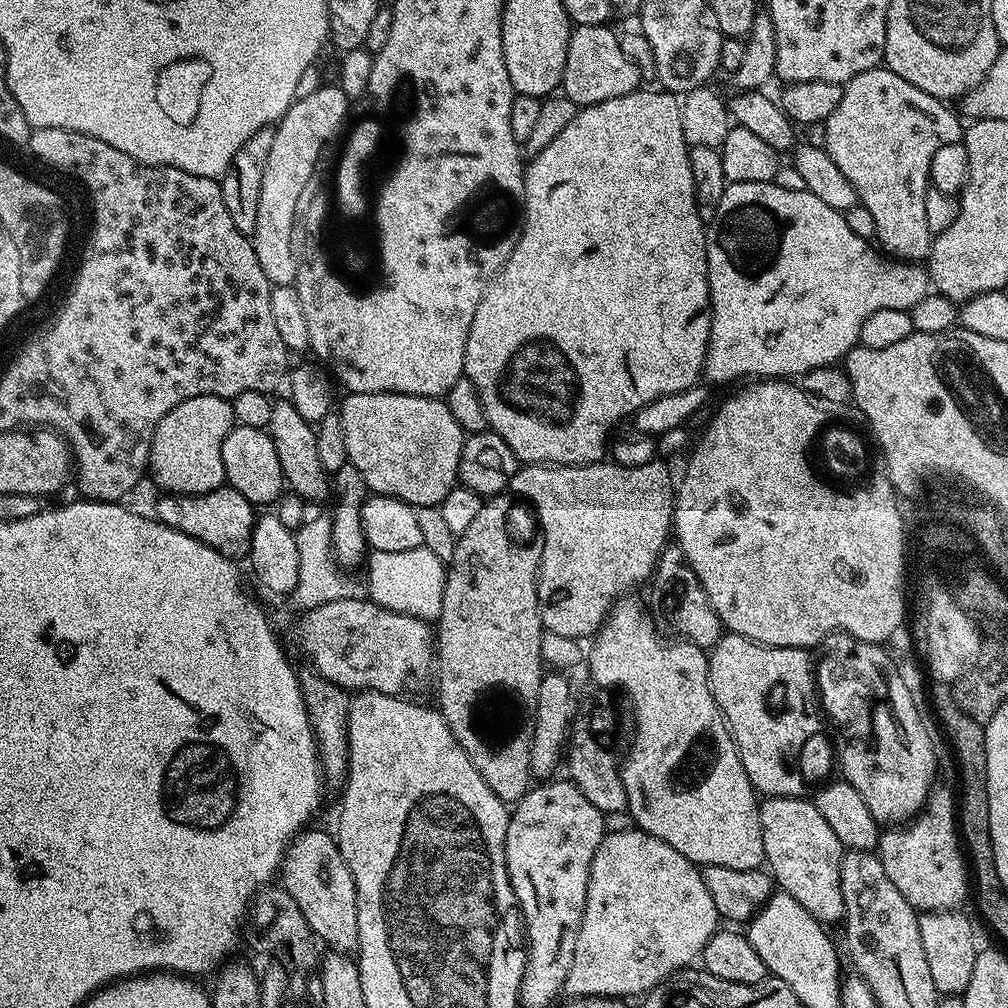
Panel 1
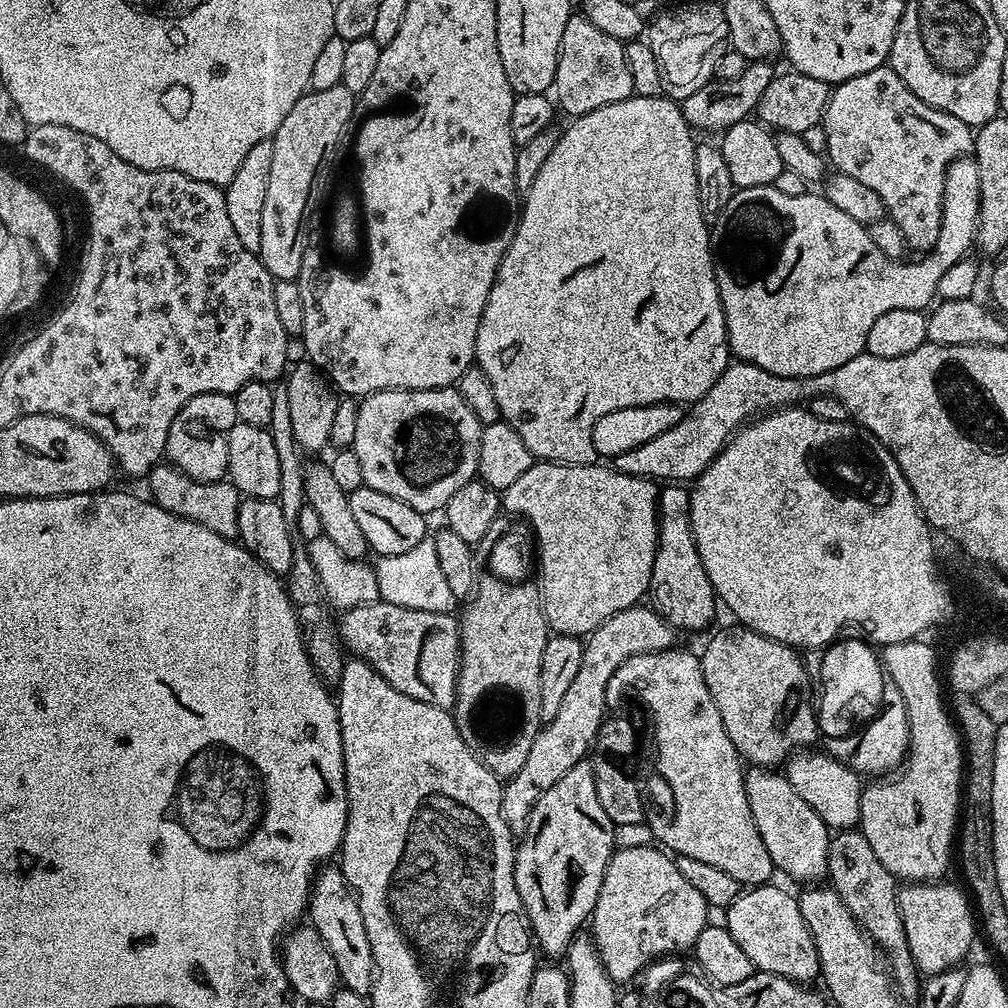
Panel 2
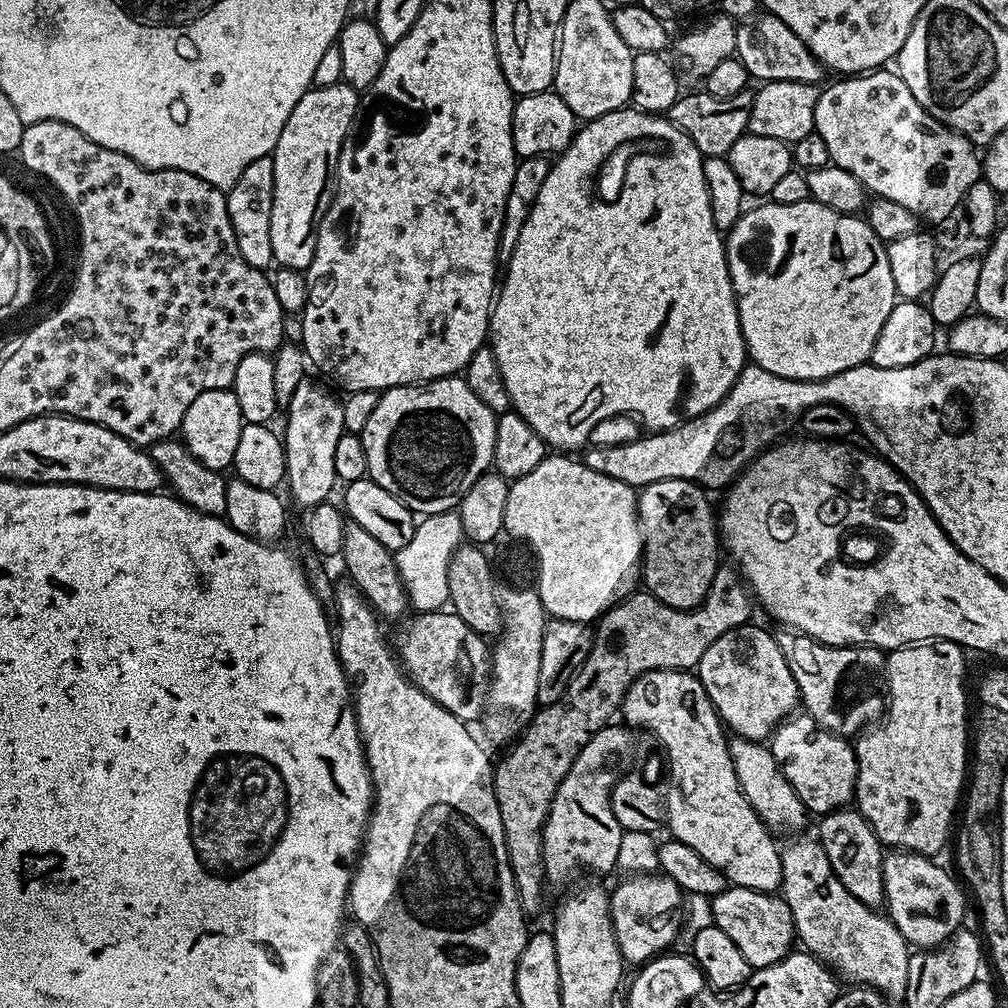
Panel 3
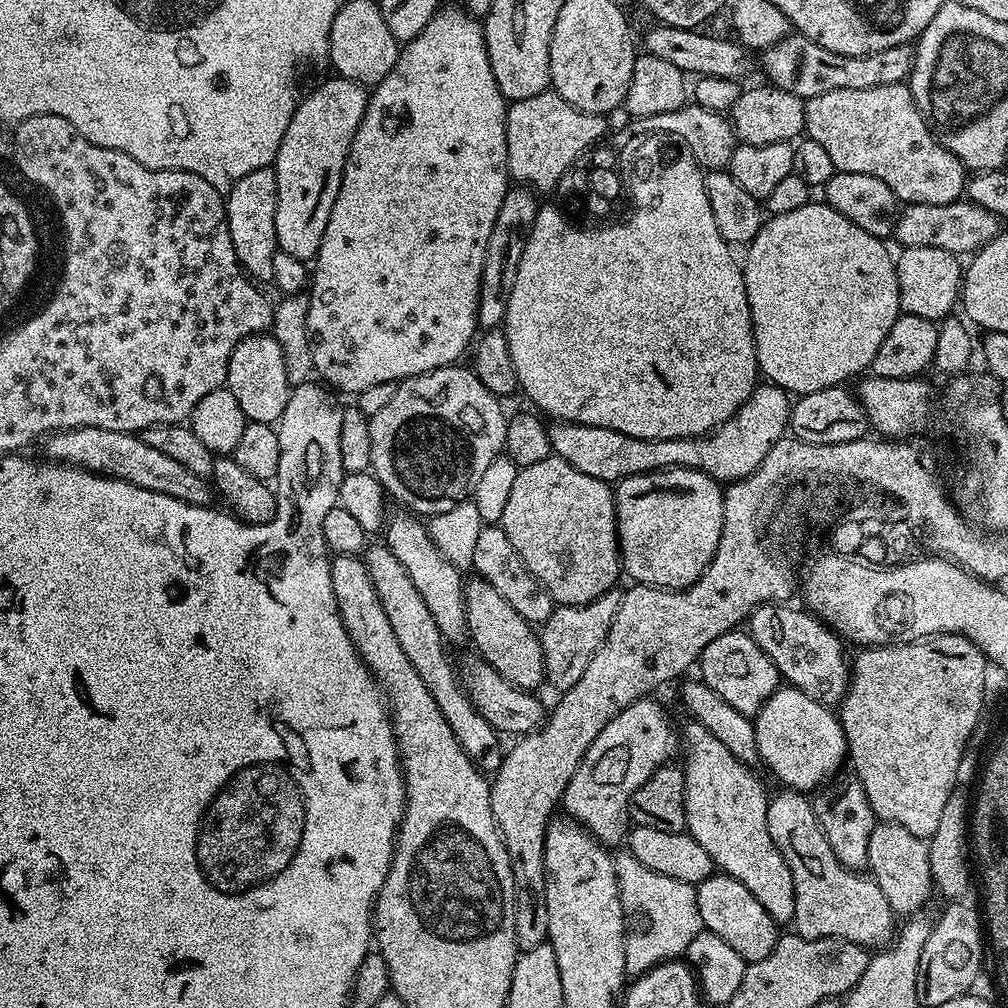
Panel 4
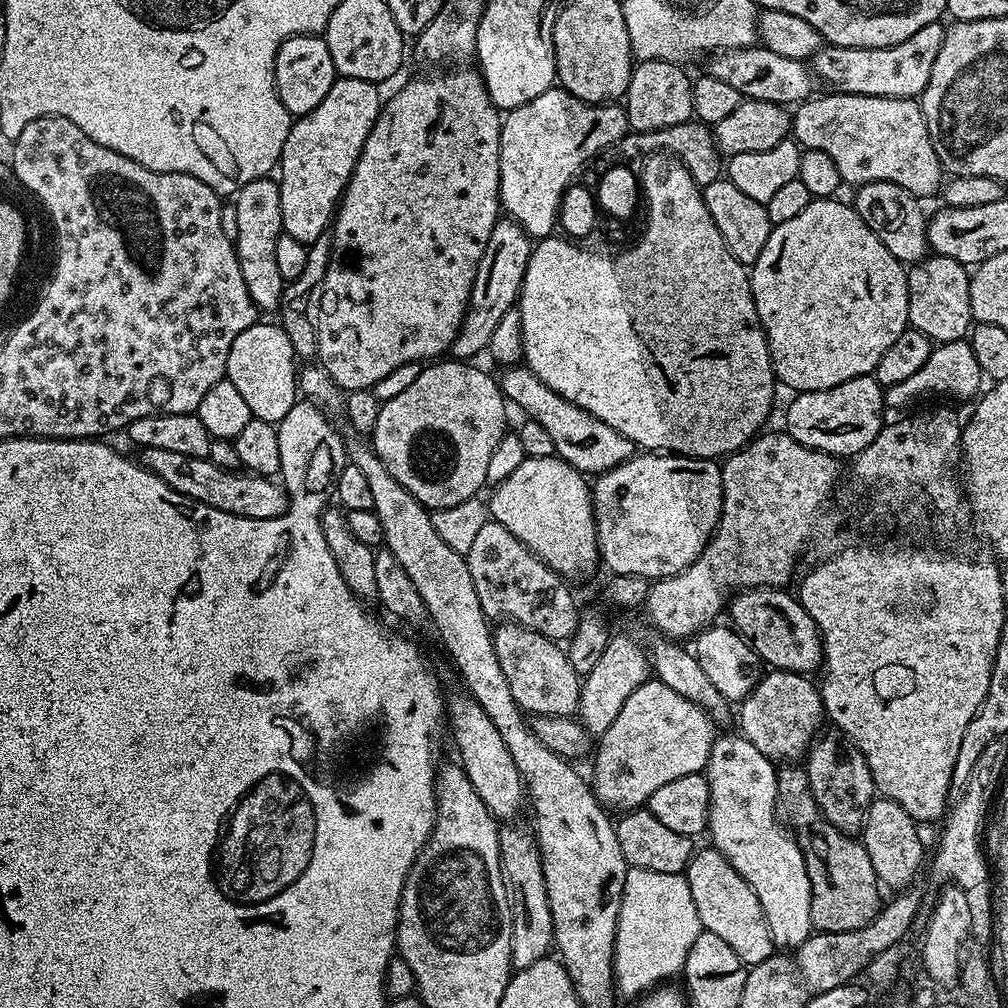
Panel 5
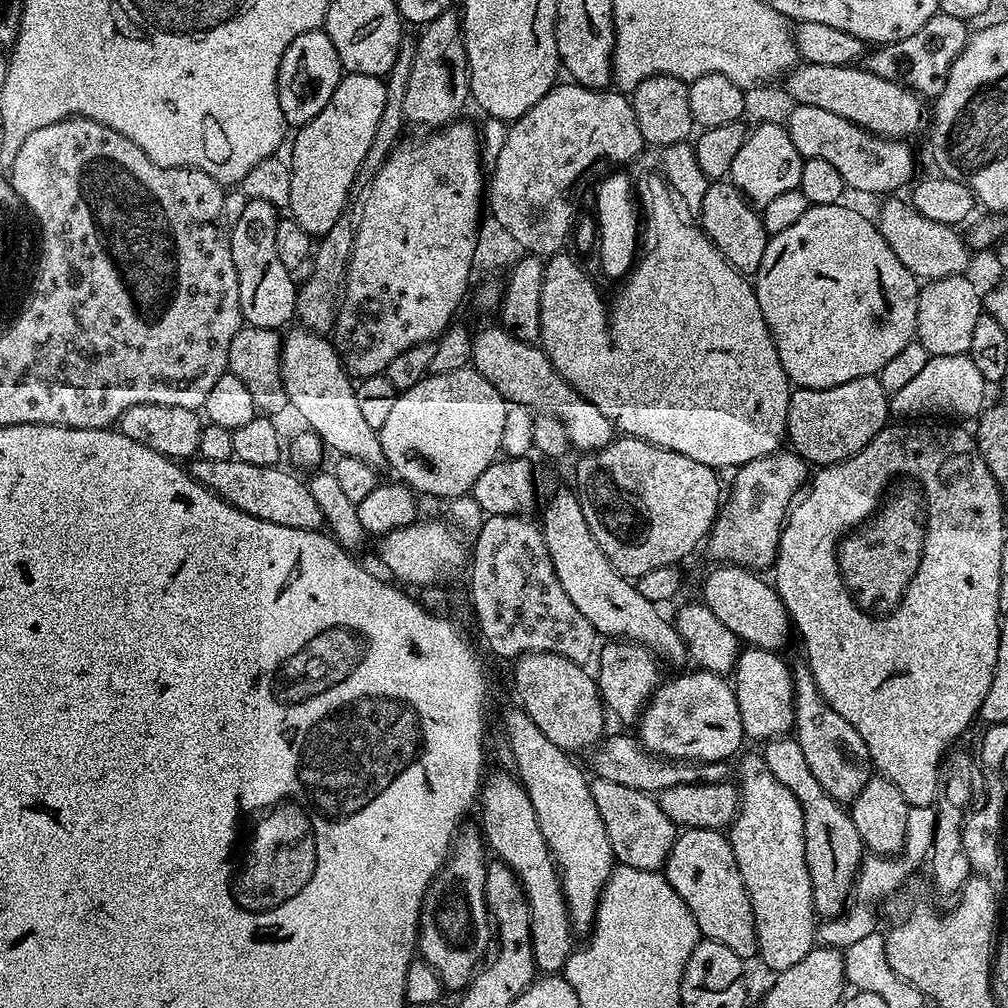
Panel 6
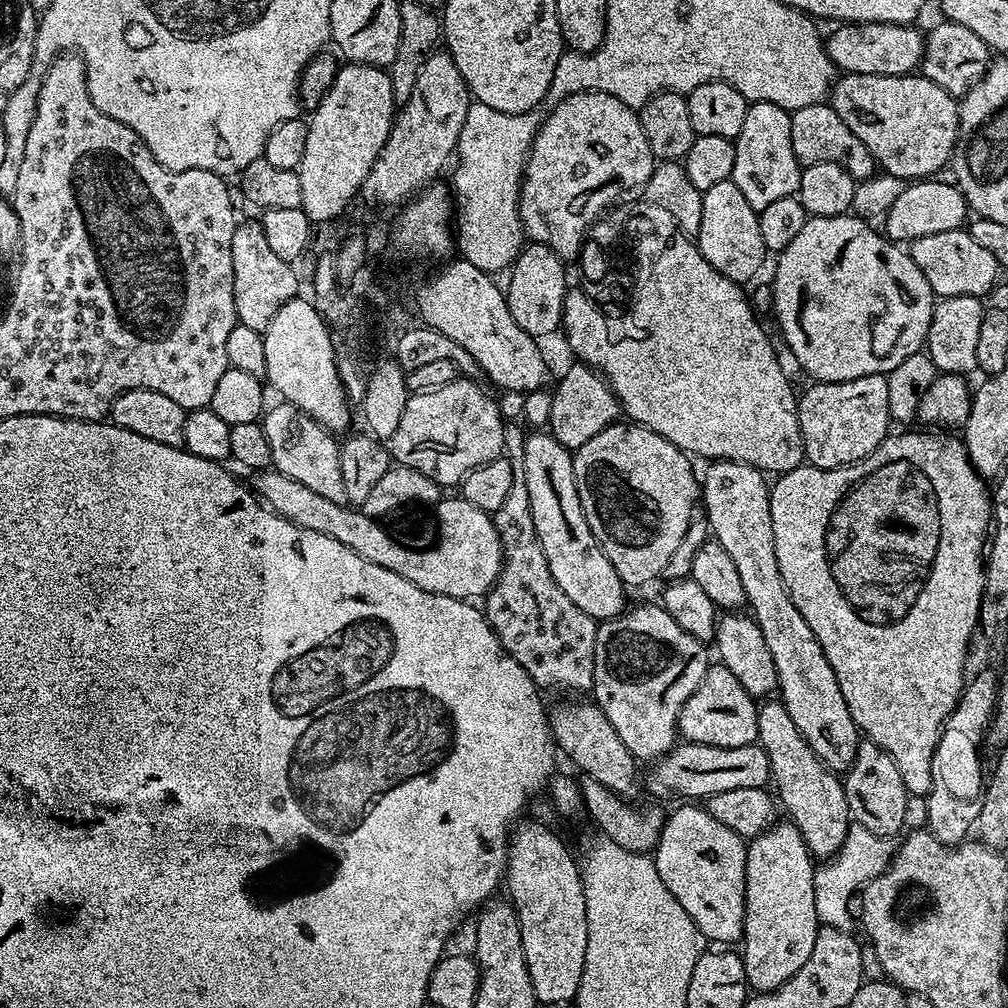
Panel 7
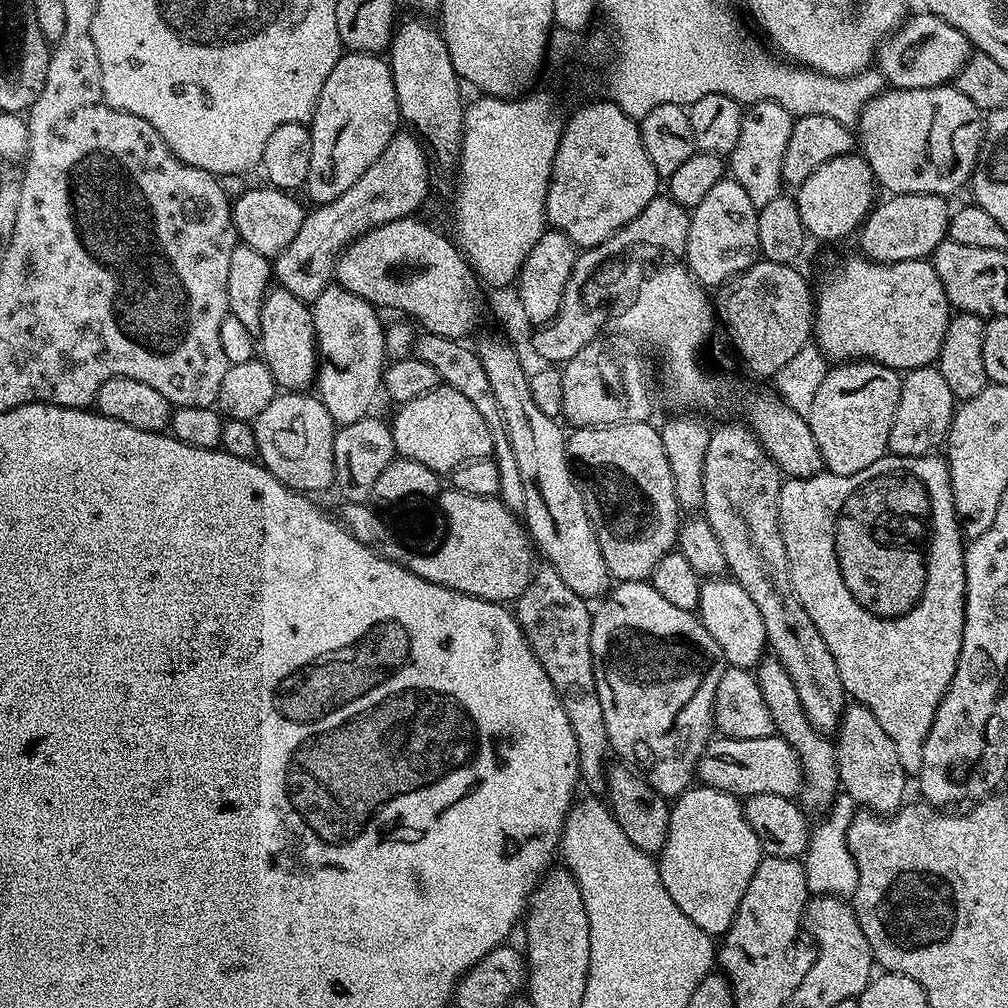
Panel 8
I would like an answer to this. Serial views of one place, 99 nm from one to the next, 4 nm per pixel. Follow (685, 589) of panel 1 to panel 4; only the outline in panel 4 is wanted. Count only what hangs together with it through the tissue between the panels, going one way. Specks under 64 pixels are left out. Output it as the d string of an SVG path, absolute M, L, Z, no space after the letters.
M660 468L656 472L643 472L634 474L630 478L619 481L615 485L614 495L616 498L616 538L620 541L620 563L629 581L637 584L649 584L652 588L671 588L683 590L689 588L710 566L710 562L716 557L718 550L718 538L722 538L722 522L724 521L724 488L721 481L712 476L700 472L696 468Z

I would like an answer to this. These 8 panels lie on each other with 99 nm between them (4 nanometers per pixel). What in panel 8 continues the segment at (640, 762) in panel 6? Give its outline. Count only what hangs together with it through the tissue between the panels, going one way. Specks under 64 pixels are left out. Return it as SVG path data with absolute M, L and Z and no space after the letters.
M775 734L762 738L725 736L709 740L698 758L695 775L703 787L731 792L737 798L754 794L782 794L792 798L799 793L802 783L798 754Z

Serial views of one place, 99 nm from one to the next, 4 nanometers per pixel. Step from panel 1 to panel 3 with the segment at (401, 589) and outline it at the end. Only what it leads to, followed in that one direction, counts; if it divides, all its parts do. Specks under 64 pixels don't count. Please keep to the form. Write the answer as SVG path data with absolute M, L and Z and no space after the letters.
M459 511L439 512L424 516L414 530L414 538L394 553L402 586L408 595L408 603L416 612L439 612L448 604L450 594L450 558L465 539Z

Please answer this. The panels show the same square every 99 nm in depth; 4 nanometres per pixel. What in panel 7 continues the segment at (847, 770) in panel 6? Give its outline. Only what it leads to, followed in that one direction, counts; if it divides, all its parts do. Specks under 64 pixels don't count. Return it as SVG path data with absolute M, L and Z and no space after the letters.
M718 460L709 463L707 467L708 473L702 476L702 512L708 517L708 526L715 543L720 544L726 554L730 554L730 559L738 570L738 578L742 578L747 607L752 607L750 615L762 630L766 647L770 649L770 658L774 658L774 670L778 670L778 699L786 706L786 714L790 714L790 719L794 721L794 726L798 726L810 750L818 754L818 758L830 771L843 774L854 762L858 746L862 743L862 733L854 718L850 718L850 706L846 706L846 698L842 698L842 690L838 690L838 678L834 678L834 670L830 670L826 654L822 654L822 646L818 646L814 630L806 626L806 618L798 614L798 606L794 606L782 582L782 570L778 570L778 554L774 554L769 481L760 469L733 460Z

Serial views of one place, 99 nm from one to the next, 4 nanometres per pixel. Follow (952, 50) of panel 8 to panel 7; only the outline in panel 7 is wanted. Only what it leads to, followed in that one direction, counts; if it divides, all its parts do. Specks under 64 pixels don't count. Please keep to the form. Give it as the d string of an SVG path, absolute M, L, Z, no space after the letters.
M846 24L827 33L828 57L841 73L907 76L919 69L924 59L925 37L912 24Z

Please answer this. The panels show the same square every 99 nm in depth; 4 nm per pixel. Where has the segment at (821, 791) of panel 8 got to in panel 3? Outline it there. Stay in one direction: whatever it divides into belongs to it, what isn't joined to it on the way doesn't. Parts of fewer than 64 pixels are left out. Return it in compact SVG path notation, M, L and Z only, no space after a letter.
M800 834L788 845L780 848L782 858L782 882L779 891L786 906L790 906L790 914L794 918L796 940L801 944L803 951L817 956L823 964L828 965L841 981L849 980L852 986L875 988L885 1001L903 1001L906 994L906 974L908 973L908 957L910 945L906 938L894 926L883 911L866 906L866 902L858 902L842 882L838 882L838 874L834 874L834 866L830 866L830 858L826 858L826 850L822 850L819 839Z

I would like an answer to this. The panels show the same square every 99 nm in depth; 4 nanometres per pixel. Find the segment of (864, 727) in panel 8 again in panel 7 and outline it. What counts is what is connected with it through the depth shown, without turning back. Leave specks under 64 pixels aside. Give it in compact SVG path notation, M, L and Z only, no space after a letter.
M862 742L856 751L854 762L843 773L842 783L848 814L853 821L866 826L875 836L892 838L896 831L904 828L906 802L909 798L906 786L902 782L902 774L898 774L898 766L878 745L871 742Z

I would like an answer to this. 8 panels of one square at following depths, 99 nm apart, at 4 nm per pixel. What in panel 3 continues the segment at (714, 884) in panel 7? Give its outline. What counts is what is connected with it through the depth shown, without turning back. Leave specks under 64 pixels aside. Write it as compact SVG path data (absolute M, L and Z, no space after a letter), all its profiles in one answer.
M729 886L711 897L711 902L713 925L726 933L738 950L742 950L752 969L769 968L793 951L796 940L794 918L790 914L790 906L786 906L779 895Z

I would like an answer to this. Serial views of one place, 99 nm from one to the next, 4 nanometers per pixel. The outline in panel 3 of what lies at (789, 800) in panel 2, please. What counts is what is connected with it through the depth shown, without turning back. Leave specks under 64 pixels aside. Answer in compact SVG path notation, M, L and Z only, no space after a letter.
M733 735L728 742L730 758L734 762L734 774L738 774L738 786L742 794L754 806L758 818L765 824L769 832L779 834L779 832L792 832L788 834L800 834L810 819L810 813L804 807L802 798L794 794L794 786L786 782L786 774L774 762L774 754L767 743L758 740L747 740L741 736Z

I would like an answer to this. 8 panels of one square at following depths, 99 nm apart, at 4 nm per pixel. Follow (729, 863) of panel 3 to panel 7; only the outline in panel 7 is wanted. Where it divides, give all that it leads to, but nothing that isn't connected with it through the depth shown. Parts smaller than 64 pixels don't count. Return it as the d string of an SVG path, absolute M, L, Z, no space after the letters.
M791 822L773 823L761 836L753 836L746 847L746 898L744 899L744 935L742 937L742 955L746 966L748 987L753 993L769 992L786 978L798 974L806 966L806 958L814 950L818 931L815 914L814 878L816 869L814 857L808 851L804 835Z

